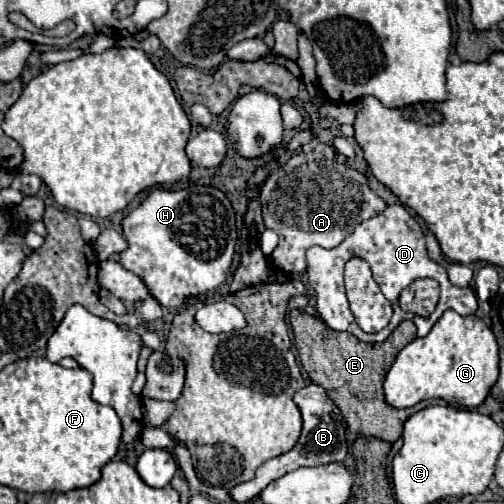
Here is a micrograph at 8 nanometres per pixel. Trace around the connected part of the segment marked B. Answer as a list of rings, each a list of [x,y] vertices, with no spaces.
[[[309,384],[301,390],[295,392],[295,402],[303,414],[303,430],[301,430],[301,438],[295,444],[295,448],[291,448],[289,452],[275,456],[267,462],[263,462],[255,476],[247,482],[241,482],[237,486],[233,486],[229,490],[229,496],[235,502],[249,502],[253,496],[257,496],[271,480],[277,480],[279,476],[297,470],[301,466],[323,466],[323,464],[331,464],[331,462],[343,462],[347,456],[347,438],[345,438],[345,418],[339,412],[339,408],[333,404],[333,400],[327,396],[327,392],[317,386],[317,384]]]

